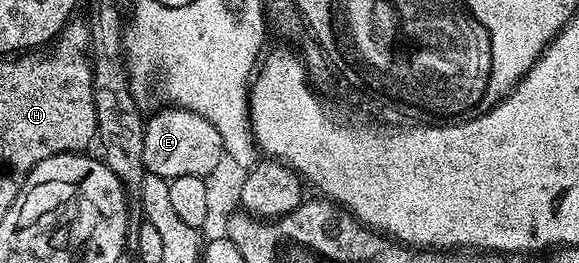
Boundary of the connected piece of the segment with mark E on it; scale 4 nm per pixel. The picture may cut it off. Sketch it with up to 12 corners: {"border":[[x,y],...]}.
{"border":[[195,111],[146,119],[144,168],[207,178],[222,135]]}

